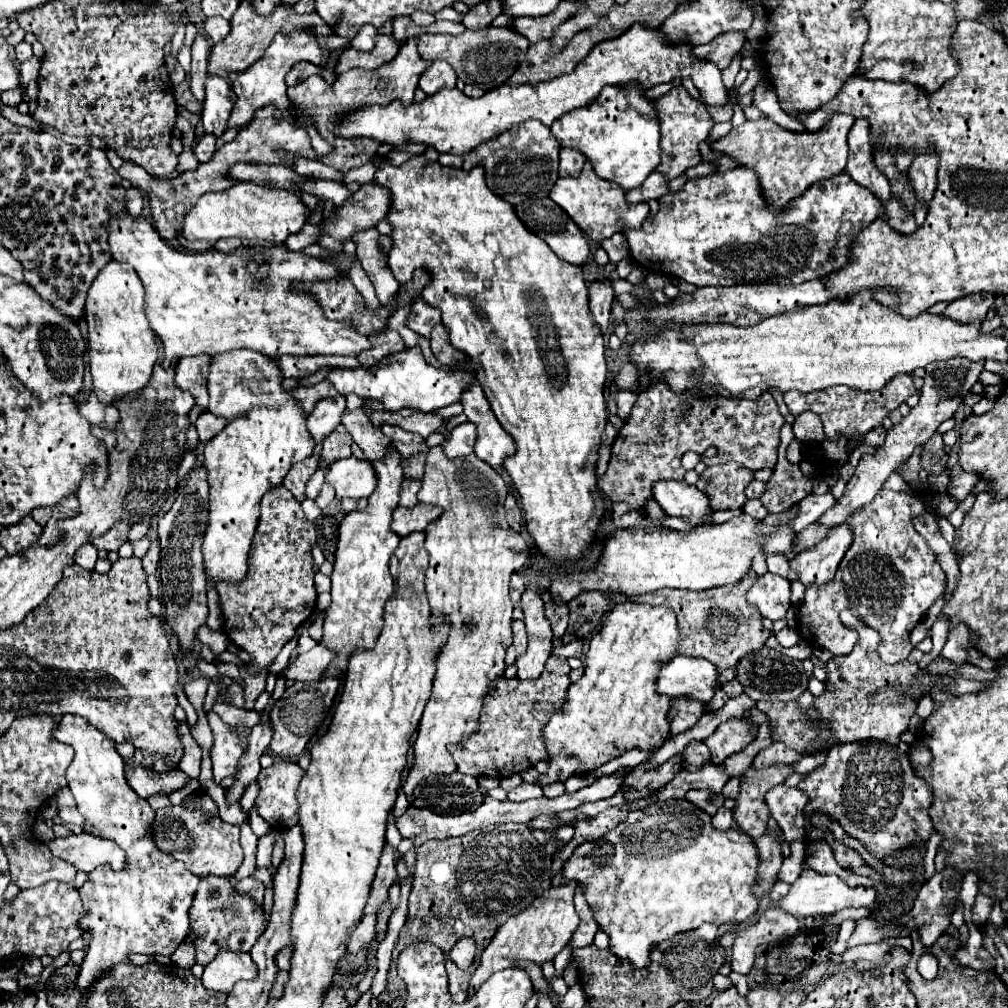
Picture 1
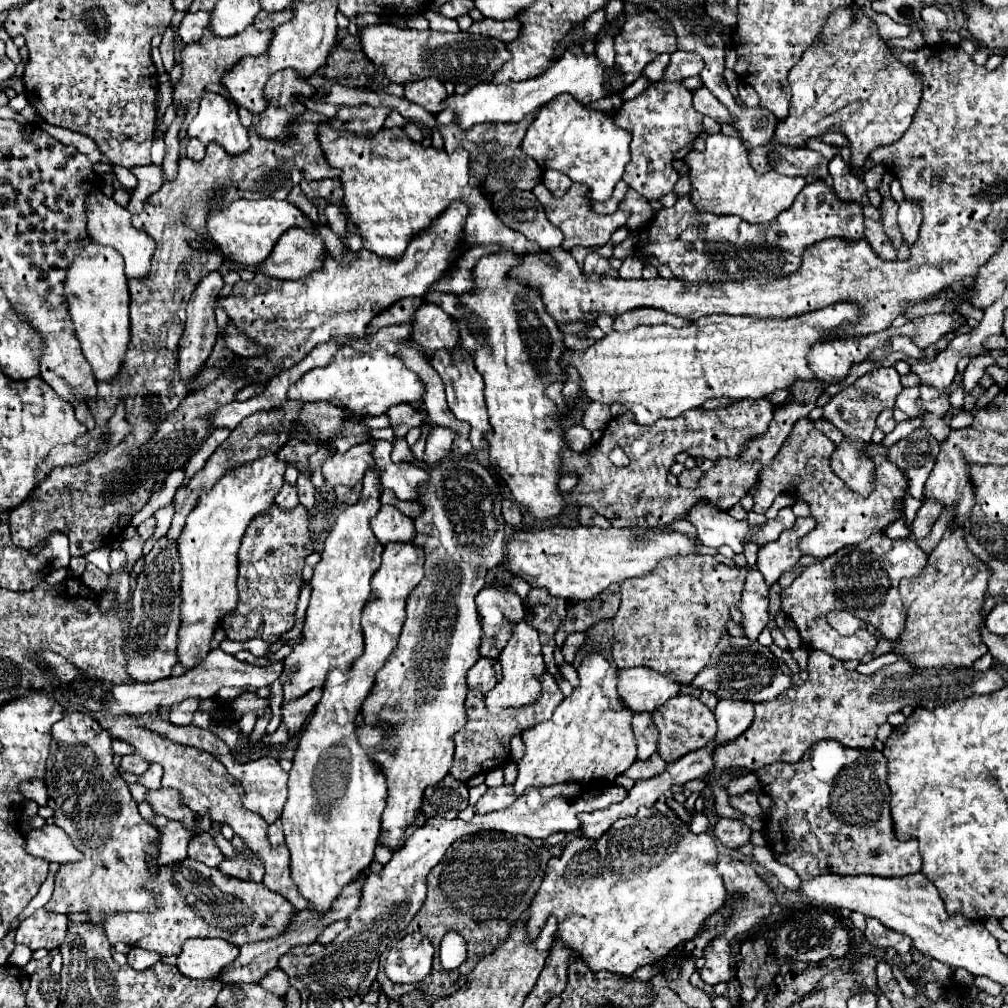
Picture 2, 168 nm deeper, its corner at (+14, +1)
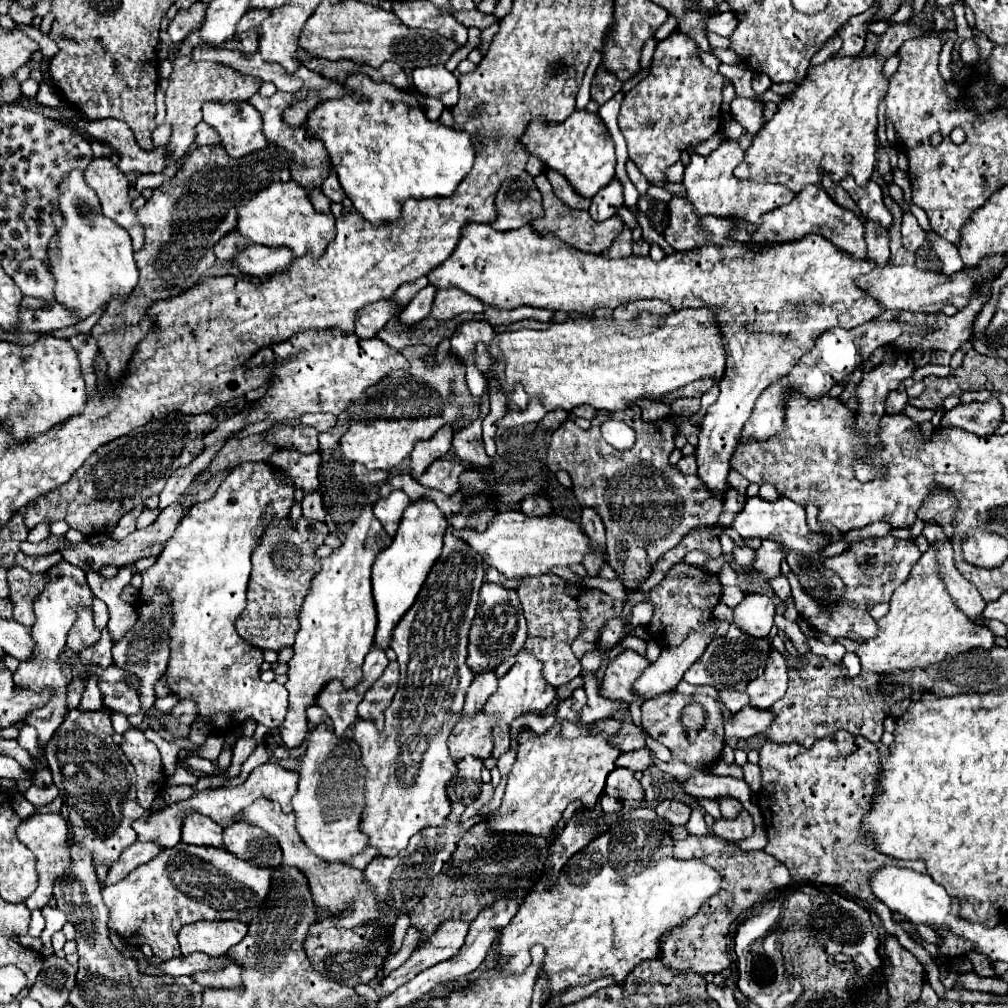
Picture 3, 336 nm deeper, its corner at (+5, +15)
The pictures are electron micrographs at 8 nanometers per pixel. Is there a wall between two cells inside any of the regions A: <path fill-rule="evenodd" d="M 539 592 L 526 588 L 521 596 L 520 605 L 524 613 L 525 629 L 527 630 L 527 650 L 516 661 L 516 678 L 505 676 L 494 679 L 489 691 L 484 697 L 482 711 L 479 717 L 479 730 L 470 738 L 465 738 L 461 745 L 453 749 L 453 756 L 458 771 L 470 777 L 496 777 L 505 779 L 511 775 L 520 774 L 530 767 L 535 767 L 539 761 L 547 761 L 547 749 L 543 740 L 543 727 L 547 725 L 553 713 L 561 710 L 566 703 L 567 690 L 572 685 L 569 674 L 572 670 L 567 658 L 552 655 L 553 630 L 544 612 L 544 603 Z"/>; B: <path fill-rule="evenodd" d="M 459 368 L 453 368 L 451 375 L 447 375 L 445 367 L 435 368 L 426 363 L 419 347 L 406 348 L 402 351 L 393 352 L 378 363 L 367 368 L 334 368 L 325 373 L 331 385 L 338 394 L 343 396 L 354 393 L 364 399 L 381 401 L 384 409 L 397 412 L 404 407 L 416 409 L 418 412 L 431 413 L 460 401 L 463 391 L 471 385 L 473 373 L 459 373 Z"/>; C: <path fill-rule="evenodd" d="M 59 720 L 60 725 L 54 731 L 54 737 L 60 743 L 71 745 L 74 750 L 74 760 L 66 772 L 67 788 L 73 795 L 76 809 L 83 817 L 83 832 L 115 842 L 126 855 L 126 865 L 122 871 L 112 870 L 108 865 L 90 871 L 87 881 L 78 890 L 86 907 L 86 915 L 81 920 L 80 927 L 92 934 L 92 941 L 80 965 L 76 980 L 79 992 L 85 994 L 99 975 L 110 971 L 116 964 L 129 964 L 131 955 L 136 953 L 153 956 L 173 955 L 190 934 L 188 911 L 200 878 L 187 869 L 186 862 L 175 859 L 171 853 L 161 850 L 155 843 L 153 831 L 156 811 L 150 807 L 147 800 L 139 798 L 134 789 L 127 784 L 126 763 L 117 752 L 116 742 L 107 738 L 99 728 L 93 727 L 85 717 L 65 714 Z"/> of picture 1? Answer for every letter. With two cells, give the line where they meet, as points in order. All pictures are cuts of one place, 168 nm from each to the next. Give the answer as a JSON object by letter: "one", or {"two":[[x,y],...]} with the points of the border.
{"A":{"two":[[552,655],[546,660],[543,670],[538,677],[534,679],[515,678]]},"B":"one","C":"one"}

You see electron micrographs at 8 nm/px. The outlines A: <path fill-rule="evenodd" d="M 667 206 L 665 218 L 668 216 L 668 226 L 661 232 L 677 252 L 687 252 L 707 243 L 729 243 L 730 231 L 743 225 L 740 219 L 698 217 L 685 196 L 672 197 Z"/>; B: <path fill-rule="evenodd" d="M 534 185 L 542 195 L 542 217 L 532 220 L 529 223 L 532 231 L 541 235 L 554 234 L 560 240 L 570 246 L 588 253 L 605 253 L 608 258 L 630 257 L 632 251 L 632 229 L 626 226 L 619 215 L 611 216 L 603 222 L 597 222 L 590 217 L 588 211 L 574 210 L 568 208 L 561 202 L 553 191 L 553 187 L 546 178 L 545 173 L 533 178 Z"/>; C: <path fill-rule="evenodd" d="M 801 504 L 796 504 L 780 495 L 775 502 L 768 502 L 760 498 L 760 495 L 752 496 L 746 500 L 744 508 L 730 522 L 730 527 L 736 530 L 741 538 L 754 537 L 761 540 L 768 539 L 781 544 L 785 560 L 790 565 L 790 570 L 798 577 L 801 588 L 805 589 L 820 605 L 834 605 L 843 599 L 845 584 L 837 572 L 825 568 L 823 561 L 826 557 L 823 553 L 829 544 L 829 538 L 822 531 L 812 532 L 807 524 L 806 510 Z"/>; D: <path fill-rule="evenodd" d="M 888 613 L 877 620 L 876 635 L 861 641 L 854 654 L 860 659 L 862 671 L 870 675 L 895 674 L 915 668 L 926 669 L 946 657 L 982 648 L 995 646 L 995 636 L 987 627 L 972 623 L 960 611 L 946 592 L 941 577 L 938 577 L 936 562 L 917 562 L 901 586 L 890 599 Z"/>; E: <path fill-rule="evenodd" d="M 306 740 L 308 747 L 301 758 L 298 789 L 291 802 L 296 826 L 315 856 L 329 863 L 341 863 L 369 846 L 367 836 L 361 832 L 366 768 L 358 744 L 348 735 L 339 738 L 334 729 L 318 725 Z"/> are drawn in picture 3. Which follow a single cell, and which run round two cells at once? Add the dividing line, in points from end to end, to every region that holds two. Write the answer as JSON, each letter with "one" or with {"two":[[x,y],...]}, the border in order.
{"A":"one","B":{"two":[[625,225],[614,239],[605,252]]},"C":"one","D":"one","E":"one"}

